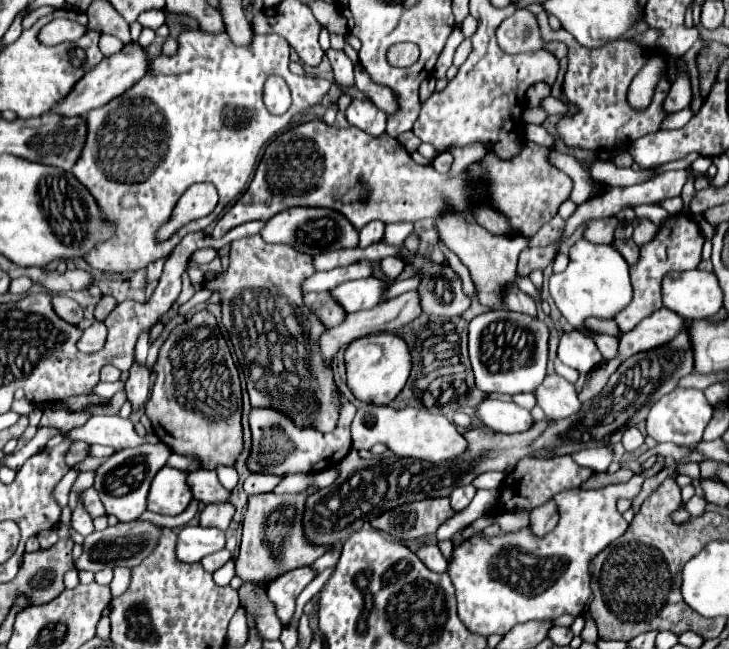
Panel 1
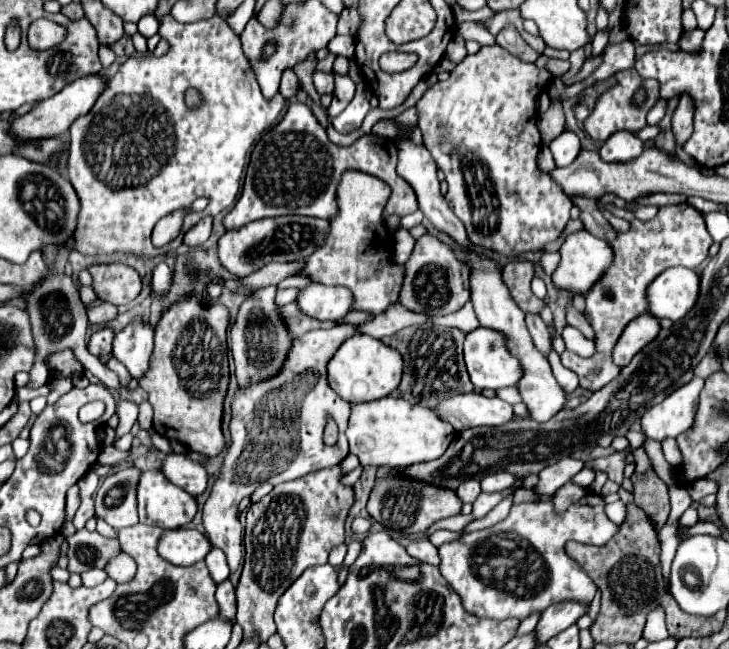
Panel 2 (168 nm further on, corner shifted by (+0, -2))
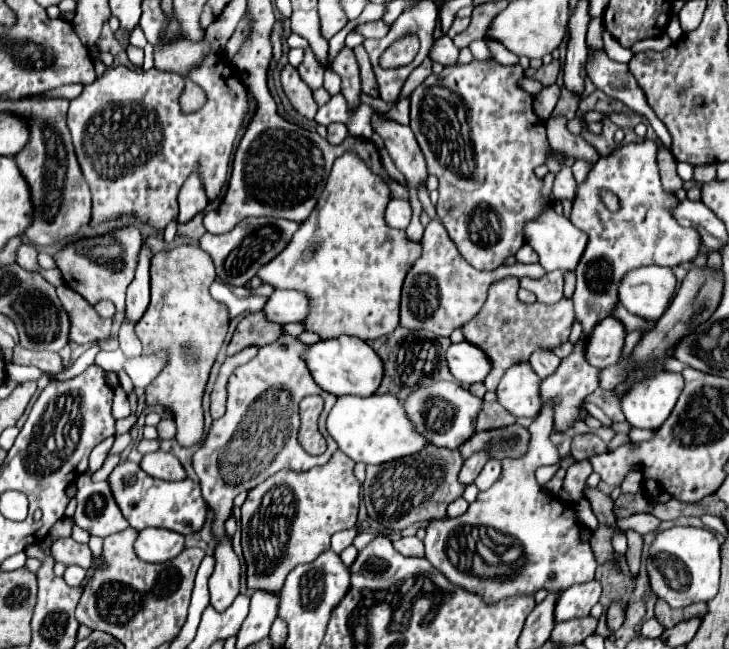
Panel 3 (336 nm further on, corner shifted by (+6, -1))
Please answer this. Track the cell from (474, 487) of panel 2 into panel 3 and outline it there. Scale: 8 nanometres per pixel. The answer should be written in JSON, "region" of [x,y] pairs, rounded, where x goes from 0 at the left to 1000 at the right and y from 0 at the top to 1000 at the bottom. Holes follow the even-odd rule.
{"region":[[[654,696],[654,700],[649,700],[649,703],[635,715],[635,721],[632,721],[632,727],[630,727],[630,743],[632,743],[635,749],[649,746],[649,740],[654,737],[654,730],[660,727],[660,721],[665,718],[668,709],[671,709],[671,700],[668,700],[668,696]]]}

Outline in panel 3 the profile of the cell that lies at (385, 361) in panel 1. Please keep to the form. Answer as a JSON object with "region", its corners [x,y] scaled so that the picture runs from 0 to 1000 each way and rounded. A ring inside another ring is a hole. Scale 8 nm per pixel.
{"region":[[[473,515],[465,521],[438,524],[435,530],[429,530],[418,542],[418,558],[427,570],[435,595],[440,595],[443,601],[449,601],[460,610],[473,610],[473,607],[509,610],[525,589],[525,558],[523,558],[520,545],[514,545],[514,539],[503,527],[473,518]]]}

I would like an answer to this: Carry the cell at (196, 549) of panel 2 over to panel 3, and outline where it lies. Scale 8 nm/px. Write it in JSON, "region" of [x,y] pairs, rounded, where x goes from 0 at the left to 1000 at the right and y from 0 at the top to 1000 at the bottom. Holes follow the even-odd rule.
{"region":[[[199,814],[191,820],[185,851],[199,866],[229,866],[254,844],[254,826],[226,814]]]}

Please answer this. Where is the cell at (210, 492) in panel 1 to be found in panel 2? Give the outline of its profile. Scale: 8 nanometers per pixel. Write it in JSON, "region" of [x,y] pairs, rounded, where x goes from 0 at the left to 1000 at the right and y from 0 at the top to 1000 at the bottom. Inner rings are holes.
{"region":[[[229,701],[224,707],[221,729],[229,735],[229,741],[254,753],[265,766],[273,766],[284,750],[284,726],[254,701]]]}

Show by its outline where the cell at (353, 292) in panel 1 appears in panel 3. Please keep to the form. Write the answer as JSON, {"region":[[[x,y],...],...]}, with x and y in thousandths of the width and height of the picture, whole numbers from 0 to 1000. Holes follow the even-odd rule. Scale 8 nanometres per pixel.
{"region":[[[377,447],[369,456],[364,471],[364,484],[374,496],[416,496],[421,490],[421,453],[410,453],[407,447]]]}

